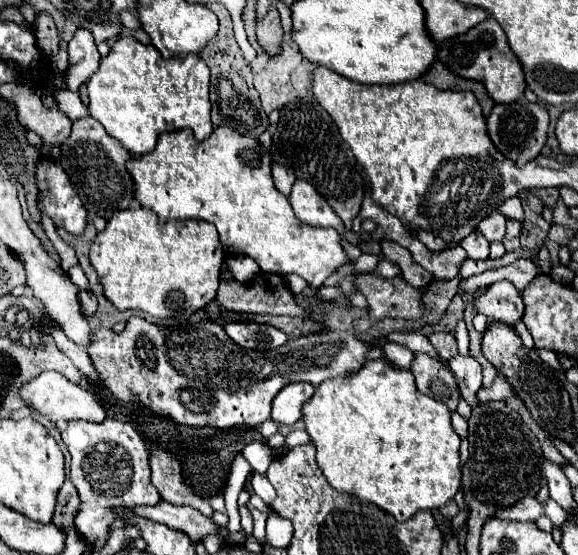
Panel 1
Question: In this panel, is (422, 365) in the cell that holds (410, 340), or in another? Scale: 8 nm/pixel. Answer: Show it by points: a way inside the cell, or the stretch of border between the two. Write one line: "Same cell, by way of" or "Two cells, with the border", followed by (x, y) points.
Two cells, with the border (415, 353), (428, 354), (429, 356), (431, 356), (431, 358), (434, 358), (435, 360), (441, 362)

